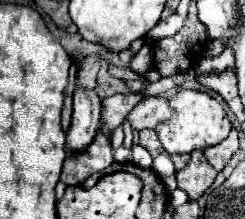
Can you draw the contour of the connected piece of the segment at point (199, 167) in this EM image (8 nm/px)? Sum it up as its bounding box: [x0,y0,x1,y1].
[176,151,216,199]

